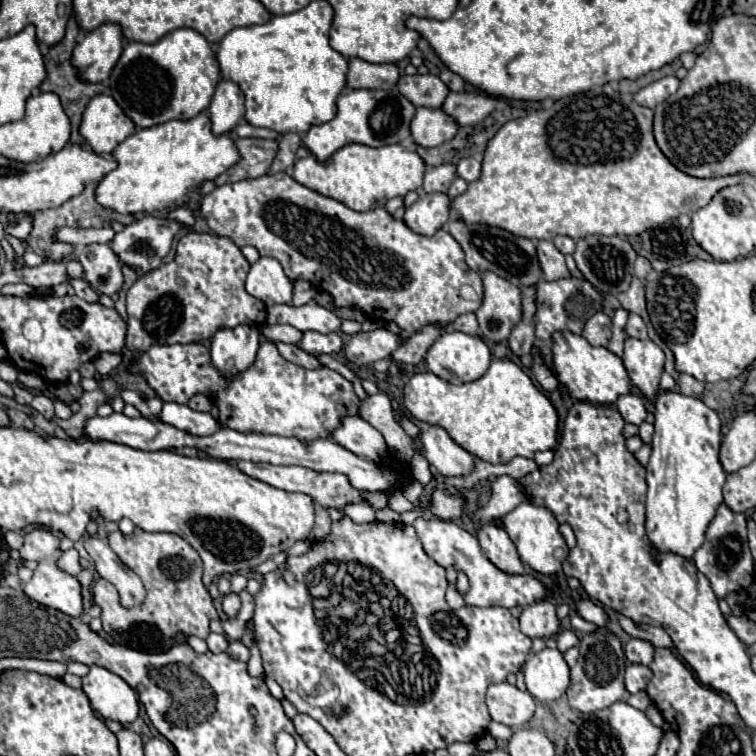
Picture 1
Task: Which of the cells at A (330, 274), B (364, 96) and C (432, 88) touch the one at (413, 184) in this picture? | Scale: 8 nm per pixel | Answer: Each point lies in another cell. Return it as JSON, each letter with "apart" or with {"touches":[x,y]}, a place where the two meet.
{"A":{"touches":[331,196]},"B":{"touches":[361,144]},"C":"apart"}

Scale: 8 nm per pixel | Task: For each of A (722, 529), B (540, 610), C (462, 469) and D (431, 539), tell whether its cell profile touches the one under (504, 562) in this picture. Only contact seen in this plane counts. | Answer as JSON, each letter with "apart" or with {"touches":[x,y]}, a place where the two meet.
{"A":"apart","B":"apart","C":"apart","D":{"touches":[495,564]}}

